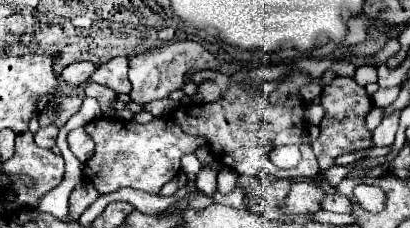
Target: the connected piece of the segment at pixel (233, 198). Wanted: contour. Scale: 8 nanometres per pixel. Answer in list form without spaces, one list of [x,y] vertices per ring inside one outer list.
[[[235,188],[232,193],[228,193],[226,197],[214,197],[216,203],[222,203],[222,205],[232,205],[232,207],[241,207],[244,201],[244,189]]]

